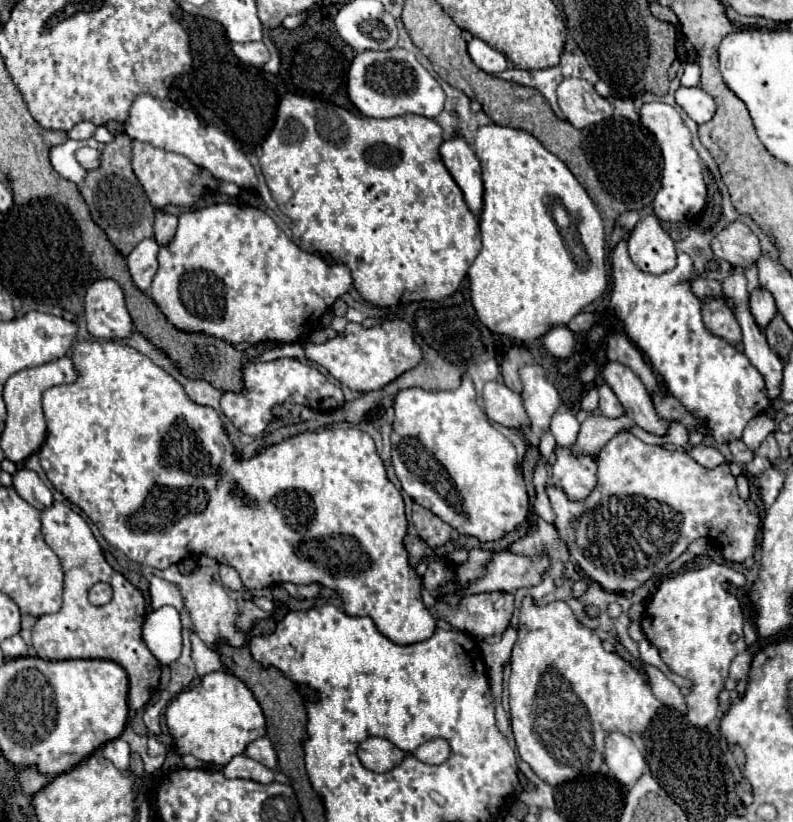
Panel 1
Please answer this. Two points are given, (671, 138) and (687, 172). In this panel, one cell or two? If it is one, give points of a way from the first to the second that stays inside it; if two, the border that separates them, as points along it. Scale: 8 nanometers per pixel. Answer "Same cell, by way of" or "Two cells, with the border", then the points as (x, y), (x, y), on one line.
Same cell, by way of (687, 156)

